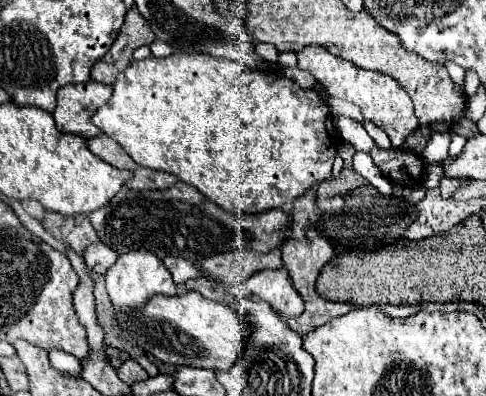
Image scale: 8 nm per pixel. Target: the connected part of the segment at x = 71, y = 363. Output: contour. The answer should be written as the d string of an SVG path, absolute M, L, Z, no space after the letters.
M50 350L50 364L64 376L70 376L70 378L82 378L78 376L78 368L82 368L78 364L78 358L70 356L68 352L58 352L58 350Z

